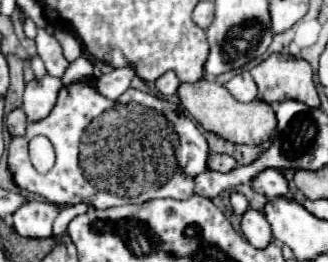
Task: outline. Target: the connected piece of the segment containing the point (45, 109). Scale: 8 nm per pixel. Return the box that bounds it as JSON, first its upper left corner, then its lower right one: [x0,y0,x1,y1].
[23,75,63,121]

